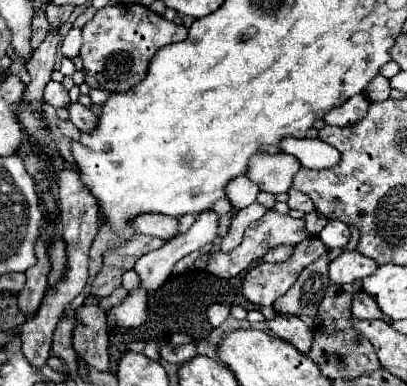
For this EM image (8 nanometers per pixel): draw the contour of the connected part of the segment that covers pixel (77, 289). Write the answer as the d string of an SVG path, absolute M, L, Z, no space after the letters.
M64 164L58 170L58 206L60 206L60 232L62 232L62 240L66 244L66 270L64 270L62 280L56 286L46 290L38 312L20 326L22 352L24 352L26 360L30 364L34 364L36 368L46 364L46 360L50 356L50 346L52 346L52 332L54 332L58 320L62 318L68 304L84 290L84 286L88 282L88 250L100 228L100 206L98 206L96 198L92 196L92 192L82 184L78 170L68 164Z

